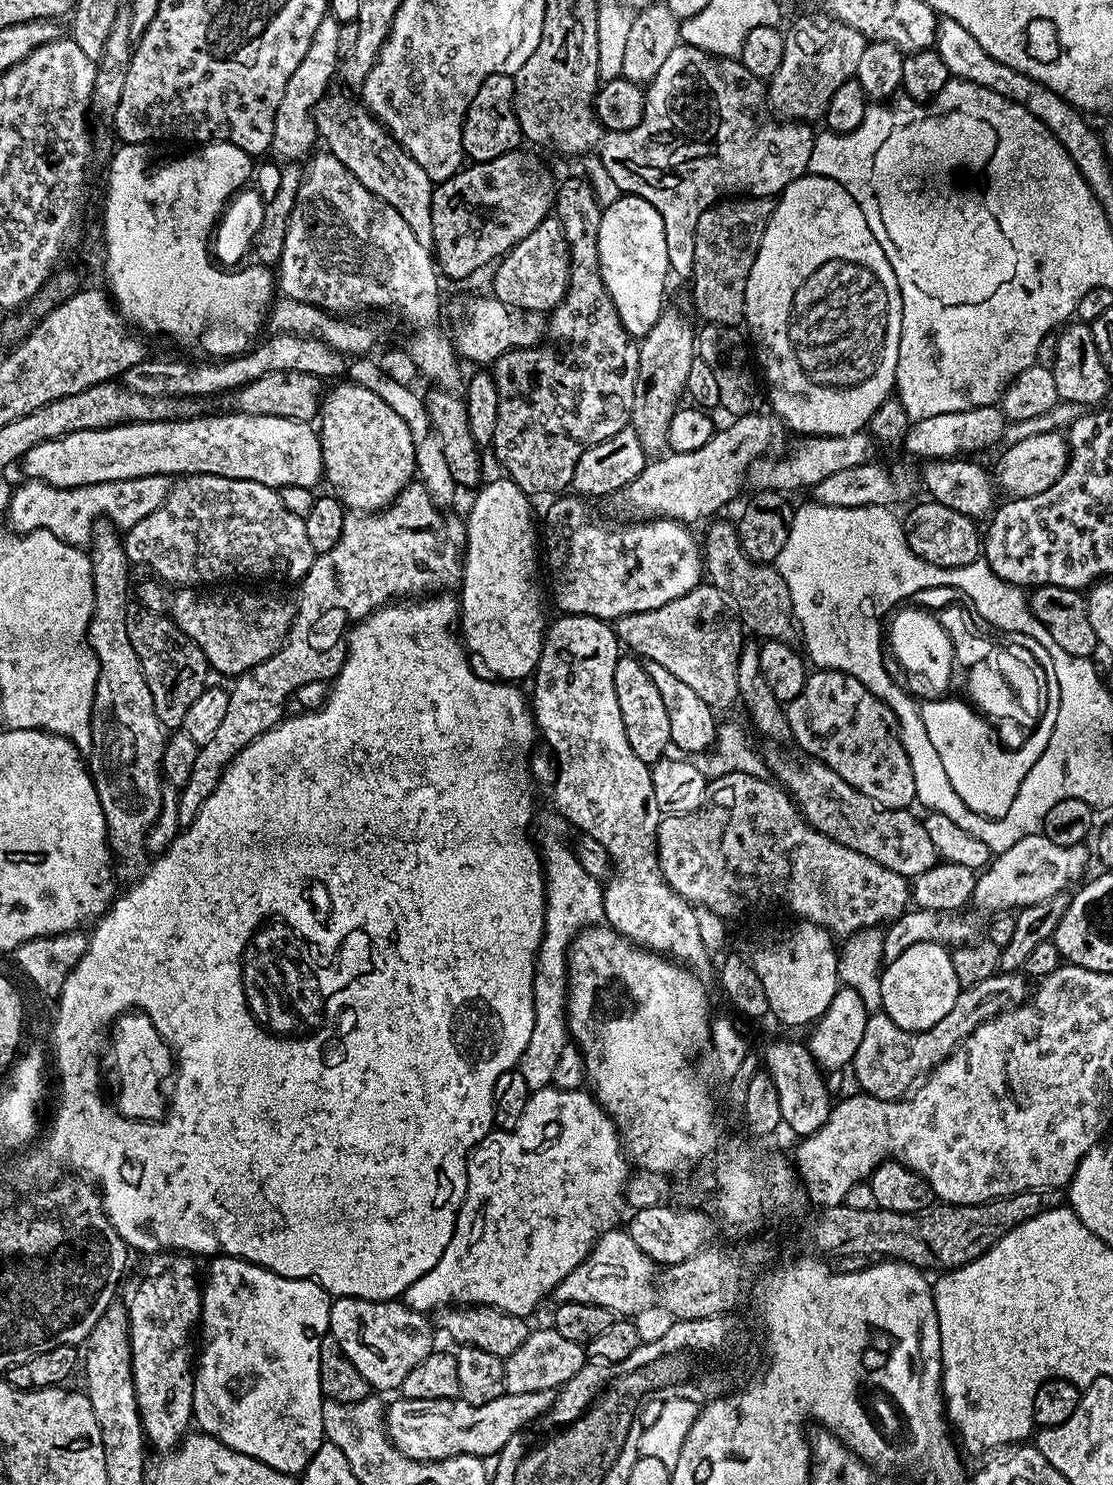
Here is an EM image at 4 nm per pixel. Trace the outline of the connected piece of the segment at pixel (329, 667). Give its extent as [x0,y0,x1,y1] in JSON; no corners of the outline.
[176,484,468,826]

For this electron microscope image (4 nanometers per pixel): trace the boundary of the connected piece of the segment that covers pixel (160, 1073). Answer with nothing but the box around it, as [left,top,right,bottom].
[112,1010,171,1121]

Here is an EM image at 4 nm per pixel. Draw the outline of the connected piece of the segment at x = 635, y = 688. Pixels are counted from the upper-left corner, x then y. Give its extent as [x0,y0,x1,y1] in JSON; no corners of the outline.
[614,655,672,766]

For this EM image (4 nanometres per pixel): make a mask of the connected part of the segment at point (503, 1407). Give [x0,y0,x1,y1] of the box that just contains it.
[384,1390,553,1460]

